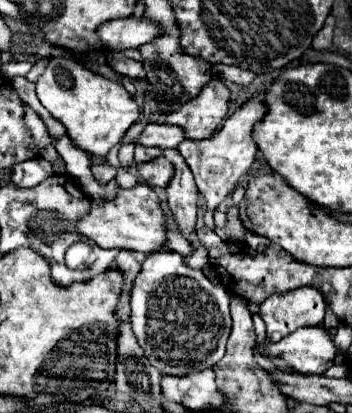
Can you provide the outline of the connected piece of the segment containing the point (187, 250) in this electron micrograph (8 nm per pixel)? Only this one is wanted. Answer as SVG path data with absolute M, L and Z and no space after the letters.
M177 228L169 230L169 234L167 234L167 248L169 250L175 250L175 252L179 252L183 256L189 256L195 250L195 248L191 248L191 242L185 240L183 234Z

